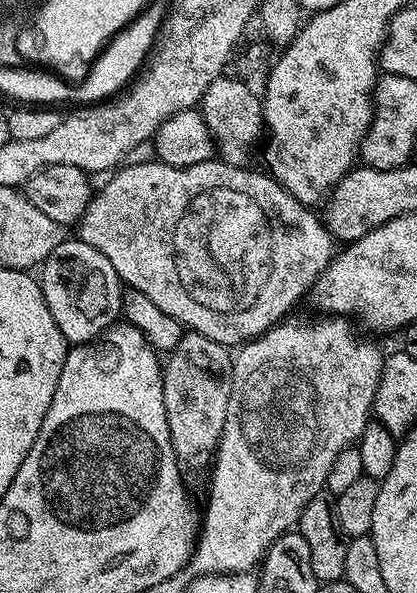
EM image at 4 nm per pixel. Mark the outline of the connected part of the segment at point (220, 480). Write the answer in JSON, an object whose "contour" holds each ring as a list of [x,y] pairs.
{"contour":[[[317,315],[314,321],[293,320],[282,320],[260,337],[246,341],[236,350],[233,357],[231,395],[227,399],[227,419],[223,423],[223,435],[221,442],[217,445],[215,460],[211,465],[213,486],[209,489],[209,502],[205,505],[205,513],[203,509],[203,528],[197,534],[197,547],[191,558],[195,571],[199,575],[250,572],[264,558],[273,541],[279,539],[284,533],[290,532],[300,522],[303,507],[307,507],[307,503],[311,503],[311,499],[315,499],[318,493],[325,489],[327,471],[331,471],[331,463],[335,463],[339,451],[356,446],[361,440],[366,425],[370,424],[373,400],[376,397],[376,388],[381,384],[386,354],[381,354],[381,349],[375,342],[360,337],[357,334],[358,326],[348,316]]]}

